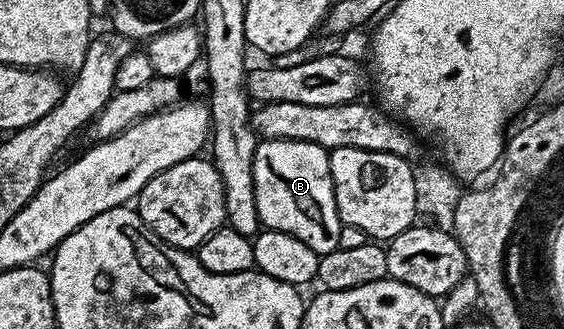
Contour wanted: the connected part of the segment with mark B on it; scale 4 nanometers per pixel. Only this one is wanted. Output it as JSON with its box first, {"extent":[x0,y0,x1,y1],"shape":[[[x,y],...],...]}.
{"extent":[253,138,343,257],"shape":[[[262,138],[255,149],[253,158],[253,184],[255,205],[261,218],[261,227],[271,231],[282,231],[307,245],[318,257],[331,253],[340,245],[343,224],[337,206],[331,181],[329,151],[307,141]]]}

